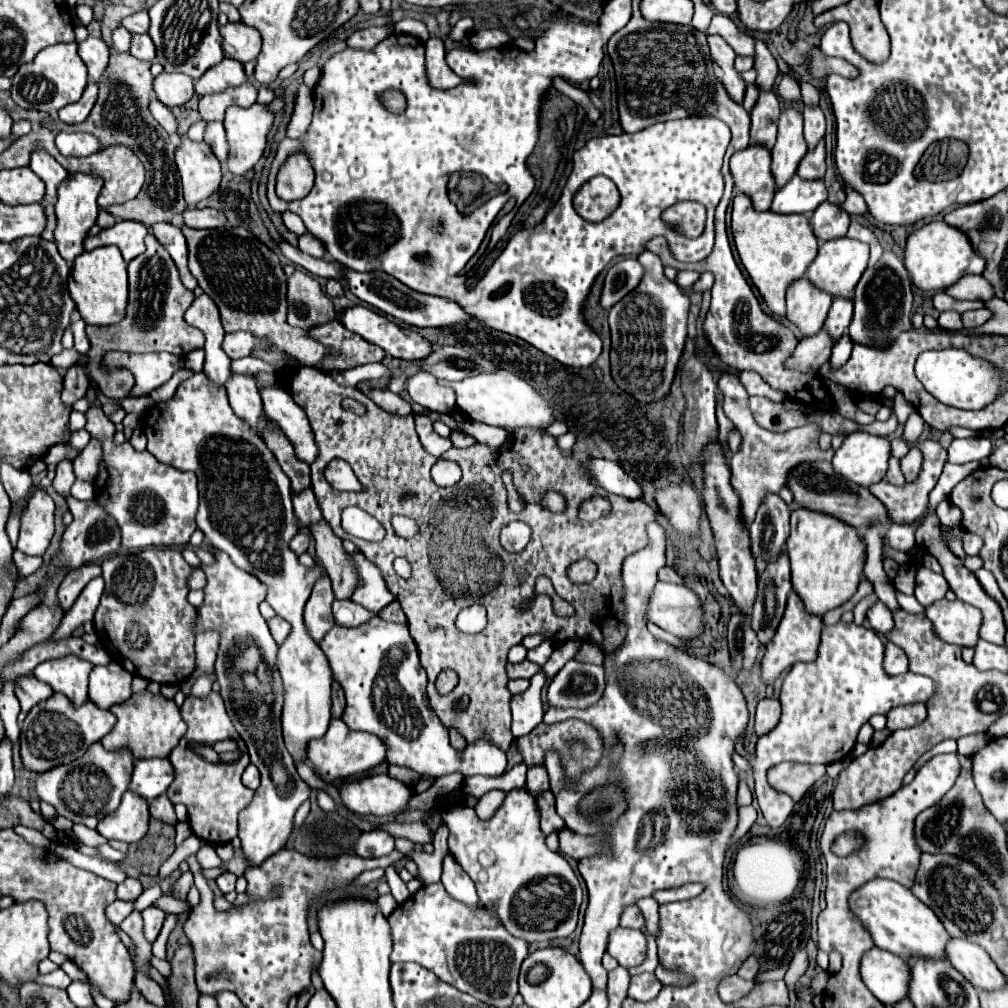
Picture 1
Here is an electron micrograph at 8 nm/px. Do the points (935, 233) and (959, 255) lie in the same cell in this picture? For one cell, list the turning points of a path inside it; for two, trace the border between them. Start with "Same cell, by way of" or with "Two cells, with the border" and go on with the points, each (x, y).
Same cell, by way of (939, 245)

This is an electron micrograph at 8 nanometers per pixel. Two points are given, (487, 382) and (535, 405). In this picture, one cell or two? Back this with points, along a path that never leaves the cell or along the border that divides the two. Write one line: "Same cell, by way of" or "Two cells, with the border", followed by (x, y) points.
Same cell, by way of (511, 404)

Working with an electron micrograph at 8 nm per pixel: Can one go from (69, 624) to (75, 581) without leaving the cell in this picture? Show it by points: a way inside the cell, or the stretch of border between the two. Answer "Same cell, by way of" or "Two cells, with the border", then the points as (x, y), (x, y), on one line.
Two cells, with the border (63, 614), (66, 614), (72, 608), (72, 605), (75, 605), (76, 599), (84, 590), (84, 587), (92, 579), (101, 576)

